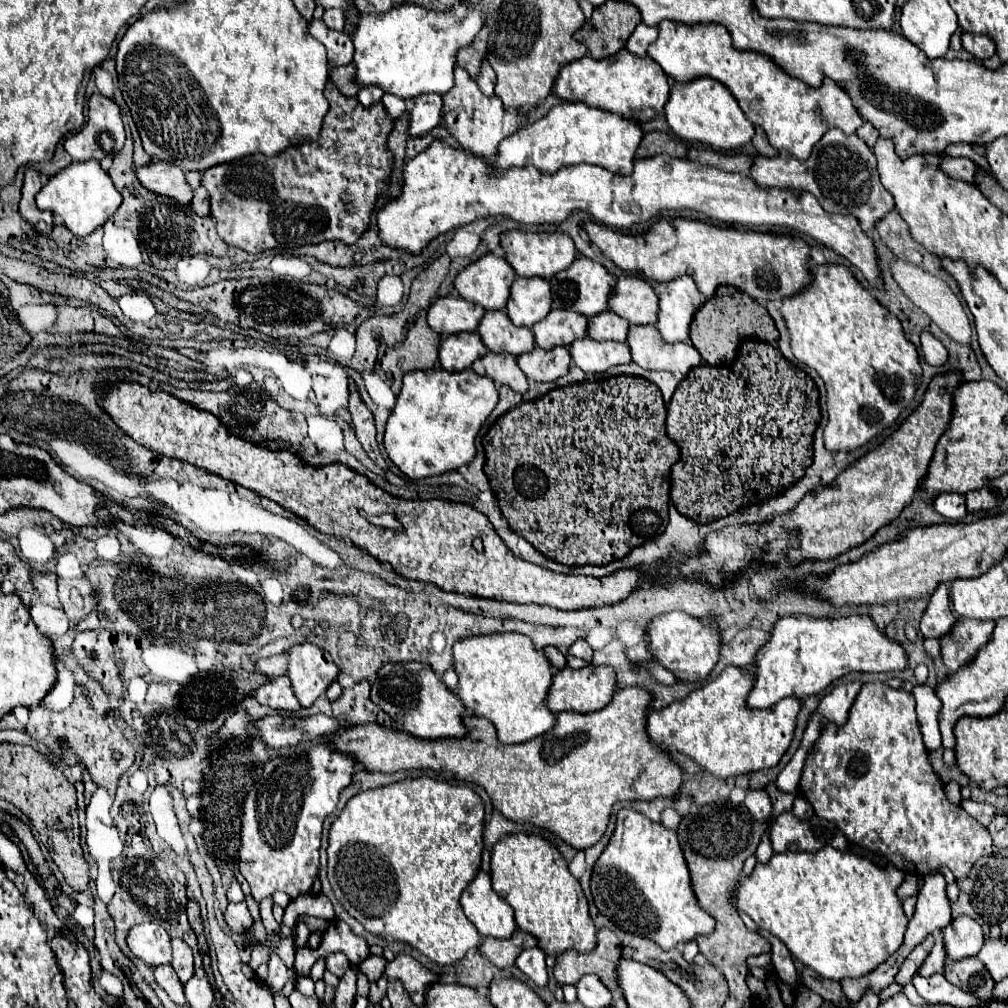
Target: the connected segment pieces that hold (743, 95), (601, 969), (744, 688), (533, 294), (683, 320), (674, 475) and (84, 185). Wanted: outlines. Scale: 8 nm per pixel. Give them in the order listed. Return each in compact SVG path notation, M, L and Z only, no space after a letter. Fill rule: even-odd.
M661 22L659 36L649 46L647 54L665 70L669 78L677 82L689 82L699 76L711 76L725 84L737 98L745 116L765 130L771 146L775 146L777 150L787 150L799 160L809 158L813 146L821 140L821 136L827 130L839 128L845 134L855 134L855 130L863 124L851 98L833 80L825 80L817 90L813 90L811 86L805 86L801 80L785 74L771 58L765 58L763 54L753 54L751 50L735 50L729 38L729 30L725 30L725 26L681 26L681 22Z
M611 930L597 932L597 946L589 954L579 952L563 952L557 956L557 964L553 968L557 982L563 984L577 984L585 974L597 974L601 982L615 992L617 988L617 962L621 960L621 942Z
M727 666L715 680L707 682L699 690L693 690L687 698L677 700L659 712L651 710L647 718L649 738L659 746L691 756L699 766L717 778L777 766L793 740L801 700L784 698L765 710L749 708L747 696L753 682L755 674L749 670Z
M515 278L513 286L511 286L511 296L507 300L507 316L511 318L511 322L515 326L527 326L531 328L537 320L543 320L549 310L551 310L551 292L549 292L549 284L547 280L541 278Z
M687 274L659 284L659 318L655 326L661 338L665 342L687 342L689 324L701 302L701 292Z
M743 340L733 364L695 366L667 404L667 434L681 450L681 458L671 470L673 506L693 522L709 524L741 510L749 502L781 494L811 466L813 432L819 420L819 390L815 382L763 340Z
M97 160L87 162L73 162L55 176L49 178L49 182L39 190L37 194L37 206L41 210L53 210L55 216L63 220L63 224L75 234L75 236L87 236L95 228L103 226L115 210L121 206L121 194L113 186L109 174L101 168Z

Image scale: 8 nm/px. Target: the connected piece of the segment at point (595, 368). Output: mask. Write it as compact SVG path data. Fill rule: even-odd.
M589 336L575 340L569 346L569 354L587 374L601 374L613 366L631 362L629 346L625 342L599 342Z

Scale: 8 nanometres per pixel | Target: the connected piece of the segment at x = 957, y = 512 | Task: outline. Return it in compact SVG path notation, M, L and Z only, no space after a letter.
M947 492L947 494L939 494L933 502L933 510L937 514L941 514L943 518L949 520L963 520L967 514L965 508L965 496L963 494L955 494L955 492Z

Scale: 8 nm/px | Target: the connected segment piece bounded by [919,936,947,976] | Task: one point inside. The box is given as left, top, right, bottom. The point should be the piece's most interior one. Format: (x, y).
(935, 961)

